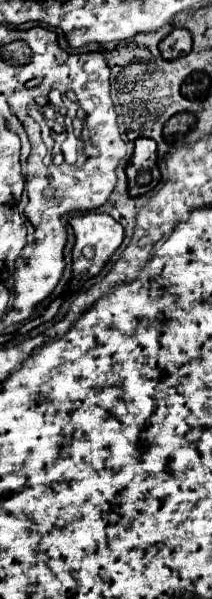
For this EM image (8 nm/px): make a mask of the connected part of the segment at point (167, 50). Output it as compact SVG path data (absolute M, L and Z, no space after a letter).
M172 30L162 42L160 42L160 54L166 60L182 58L190 52L192 48L192 38L188 30Z

